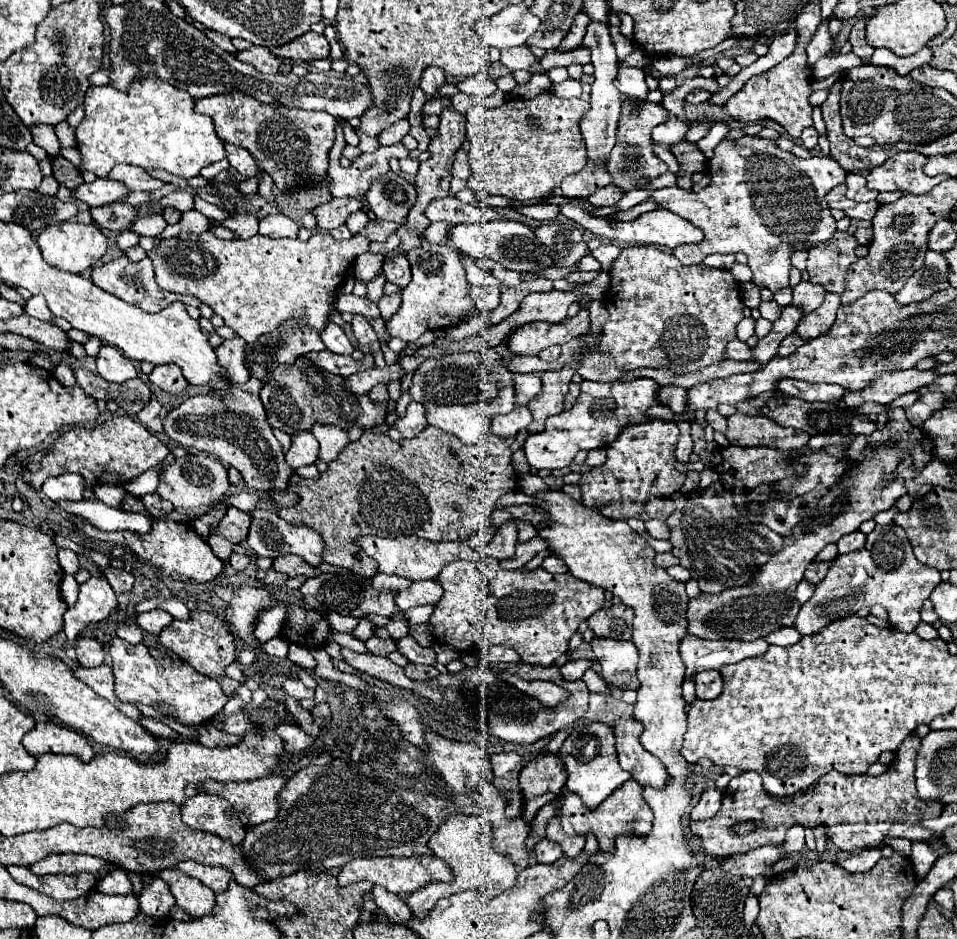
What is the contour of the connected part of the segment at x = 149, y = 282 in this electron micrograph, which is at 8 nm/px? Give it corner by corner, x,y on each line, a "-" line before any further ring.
127,257
113,259
113,261
109,261
109,263
93,269
91,271
91,281
97,287
101,287
103,291
107,291
107,293
123,299
125,303
131,303
131,305
135,305
135,307
139,307
139,309
143,309
147,313
157,313
157,311
165,309
167,305
171,305
173,301
181,301
181,303
193,305
193,307
199,307
201,305
191,295
177,295
177,293
169,293
169,291
159,289
159,285
155,283
155,273
153,273
153,265
151,265
151,259
149,257
145,257
145,259
137,261
137,263
131,263

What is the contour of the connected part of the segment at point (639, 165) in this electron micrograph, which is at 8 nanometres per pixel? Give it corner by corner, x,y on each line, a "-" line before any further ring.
629,101
623,103
619,127
617,127
617,143
615,143
615,147
611,151
611,157
609,157
609,163
607,163
609,173
613,175
613,185
621,187
623,191
631,191
631,189
635,189
637,179
641,179
645,175
649,179
653,179
653,177
667,171
667,165
661,159
657,159
655,153
651,151
651,145
653,145
651,129
655,125
663,123
667,117
669,117
669,111
663,105
657,105
657,103
645,101
639,111
635,111

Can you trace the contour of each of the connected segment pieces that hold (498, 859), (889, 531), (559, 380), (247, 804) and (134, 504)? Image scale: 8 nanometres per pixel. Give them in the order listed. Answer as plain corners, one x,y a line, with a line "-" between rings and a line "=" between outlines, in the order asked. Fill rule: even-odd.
449,815
445,823
431,835
431,839
427,841
427,847
433,851
435,857
443,859
451,867
453,881
449,883
433,881
433,883
427,883
423,889
411,893
407,897
407,903
417,917
425,917
427,911
431,911
441,897
449,897
465,889
483,889
485,897
495,897
507,891
511,885
515,885
515,877
517,877
515,865
511,863
507,855
493,851
493,825
485,817
=
877,525
867,535
867,543
863,549
839,555
833,561
827,577
821,583
817,583
815,595
807,603
803,603
795,621
795,629
801,635
819,633
831,621
839,621
843,617
857,613
859,607
871,607
877,603
889,611
891,625
897,631
909,633
915,631
921,623
921,605
939,583
939,571
921,565
915,559
905,529
901,529
899,525
=
573,361
571,365
563,367
561,371
541,373
541,381
543,381
541,393
527,403
527,407
533,413
533,423
529,425
529,433
541,431
547,417
563,411
565,395
569,393
569,383
571,383
571,377
577,371
577,367
579,367
579,363
=
269,775
255,781
229,781
229,783
217,783
217,781
205,781
203,793
219,795
227,799
241,823
245,827
255,827
259,823
271,821
279,813
279,793
285,787
287,777
283,775
=
127,495
127,497
121,501
119,509
123,509
123,511
131,511
131,513
147,513
147,517
151,517
151,513
143,507
141,497
135,497
135,495

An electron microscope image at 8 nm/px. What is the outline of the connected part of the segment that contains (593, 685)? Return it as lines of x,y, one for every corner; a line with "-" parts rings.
587,669
587,671
585,671
583,681
585,681
585,685
589,687
591,693
605,693
605,695
607,695
607,693
611,691
611,687
609,687
593,669

